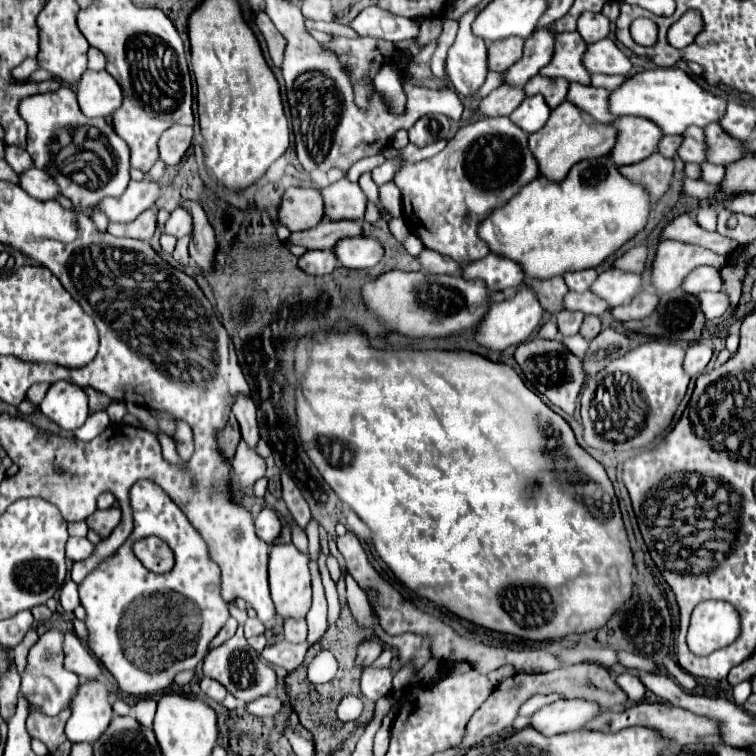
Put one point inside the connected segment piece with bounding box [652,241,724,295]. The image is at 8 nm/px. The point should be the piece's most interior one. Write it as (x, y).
(673, 261)

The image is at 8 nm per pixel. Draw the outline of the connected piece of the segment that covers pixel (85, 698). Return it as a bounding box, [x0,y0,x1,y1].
[66,681,112,743]

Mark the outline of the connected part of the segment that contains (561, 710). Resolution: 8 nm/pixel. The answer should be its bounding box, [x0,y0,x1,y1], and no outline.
[530,699,600,737]

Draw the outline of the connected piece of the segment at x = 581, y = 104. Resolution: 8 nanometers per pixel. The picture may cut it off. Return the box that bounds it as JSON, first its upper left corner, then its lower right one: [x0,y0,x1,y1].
[568,85,616,123]

